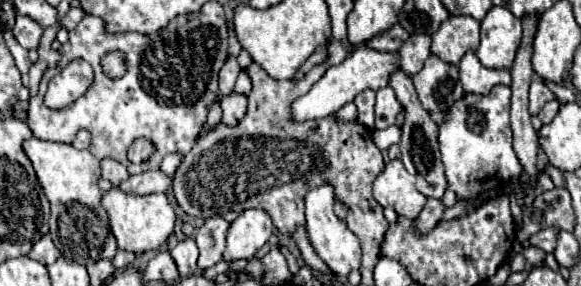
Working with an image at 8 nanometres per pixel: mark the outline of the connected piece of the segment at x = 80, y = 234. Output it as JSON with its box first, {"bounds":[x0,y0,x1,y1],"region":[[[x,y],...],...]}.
{"bounds":[23,137,117,265],"region":[[[35,137],[23,141],[23,151],[33,163],[37,179],[51,203],[49,233],[63,257],[81,265],[91,265],[99,259],[111,259],[117,251],[117,243],[109,229],[109,219],[101,205],[101,191],[97,187],[101,177],[99,159],[95,159],[87,149],[79,151],[73,145],[41,141]]]}

